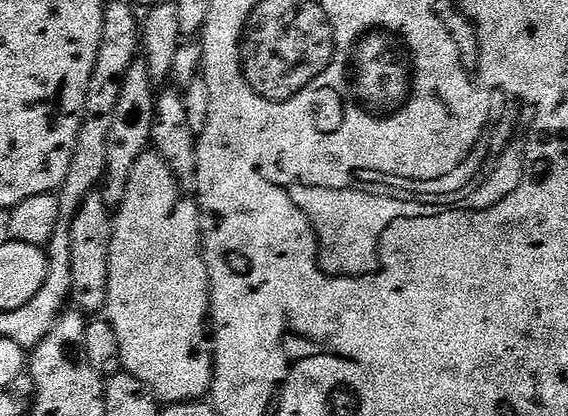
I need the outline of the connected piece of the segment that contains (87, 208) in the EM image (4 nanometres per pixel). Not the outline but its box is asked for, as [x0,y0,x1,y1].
[71,194,115,314]

